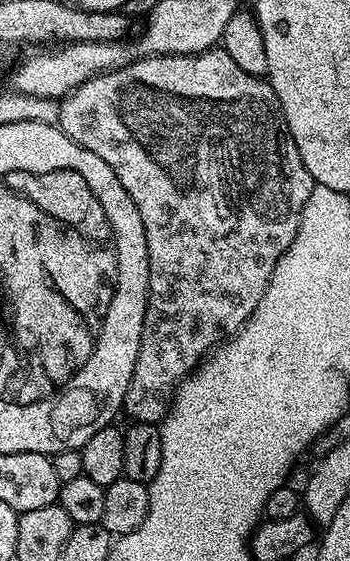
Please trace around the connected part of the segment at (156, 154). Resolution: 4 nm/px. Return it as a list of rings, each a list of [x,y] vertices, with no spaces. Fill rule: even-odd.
[[[220,47],[208,49],[206,53],[199,53],[191,57],[139,57],[133,60],[130,65],[124,65],[110,73],[99,73],[87,83],[83,83],[79,88],[73,90],[68,97],[60,102],[56,124],[71,140],[79,143],[79,147],[91,151],[91,155],[99,155],[99,159],[103,159],[103,163],[107,163],[107,167],[111,167],[111,171],[115,171],[119,183],[123,183],[123,191],[127,191],[127,195],[131,195],[135,207],[139,207],[139,219],[143,219],[143,231],[147,239],[147,259],[149,260],[149,298],[147,299],[145,318],[143,319],[143,335],[139,343],[139,355],[135,359],[135,371],[131,371],[131,383],[127,383],[127,395],[125,396],[123,413],[124,416],[127,415],[130,417],[128,419],[130,422],[151,425],[160,422],[161,418],[169,412],[171,404],[170,398],[172,398],[173,390],[180,385],[182,379],[188,377],[222,341],[228,341],[233,334],[238,333],[245,325],[246,319],[255,311],[255,307],[259,307],[259,299],[263,299],[263,295],[267,291],[269,280],[275,271],[275,263],[279,263],[279,259],[287,251],[287,247],[291,247],[291,243],[299,231],[303,203],[307,203],[307,195],[311,195],[315,182],[307,171],[307,167],[303,167],[303,159],[299,159],[299,151],[295,147],[293,136],[289,133],[285,116],[281,110],[281,104],[275,95],[275,91],[269,85],[268,80],[247,75],[247,71],[241,70],[240,67],[231,60],[231,55],[227,55],[224,49]]]

